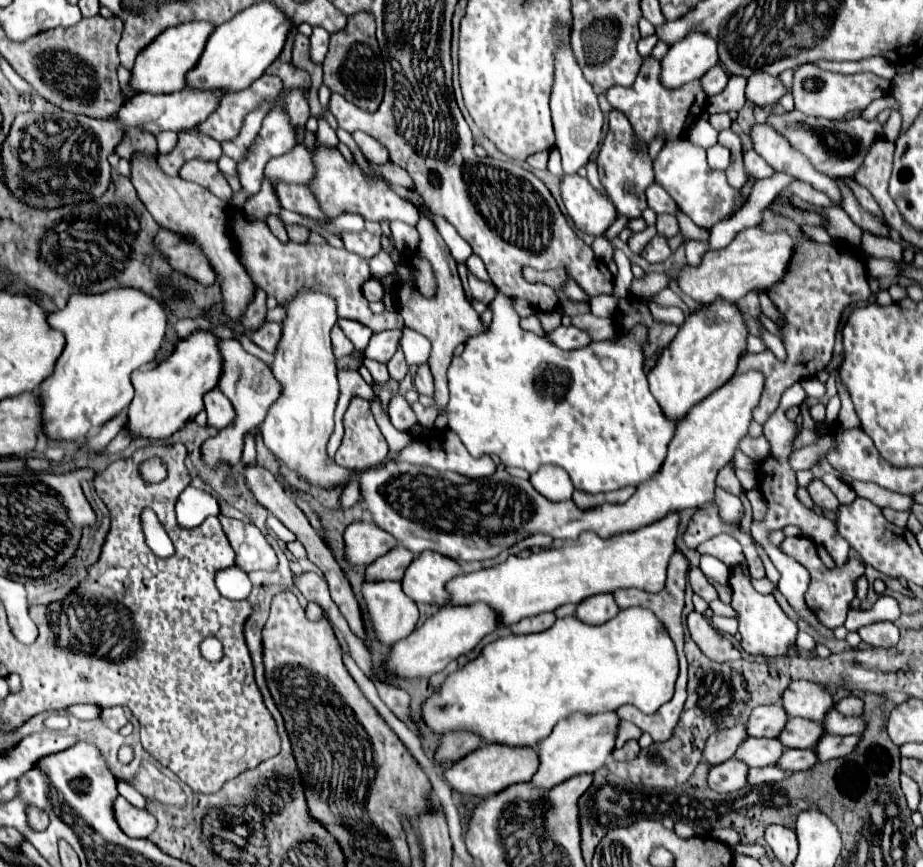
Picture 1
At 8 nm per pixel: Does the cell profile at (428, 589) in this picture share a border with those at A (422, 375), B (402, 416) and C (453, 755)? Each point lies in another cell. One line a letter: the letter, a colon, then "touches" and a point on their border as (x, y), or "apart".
A: apart
B: apart
C: apart

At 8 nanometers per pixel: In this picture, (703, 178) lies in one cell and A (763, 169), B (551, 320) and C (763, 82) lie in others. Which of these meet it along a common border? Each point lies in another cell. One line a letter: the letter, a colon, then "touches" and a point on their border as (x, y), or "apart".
A: touches (741, 194)
B: apart
C: apart

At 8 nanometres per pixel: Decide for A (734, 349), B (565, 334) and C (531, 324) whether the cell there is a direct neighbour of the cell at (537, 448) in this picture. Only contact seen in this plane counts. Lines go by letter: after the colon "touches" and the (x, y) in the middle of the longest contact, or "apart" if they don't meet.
A: touches (657, 400)
B: touches (566, 349)
C: touches (529, 330)

